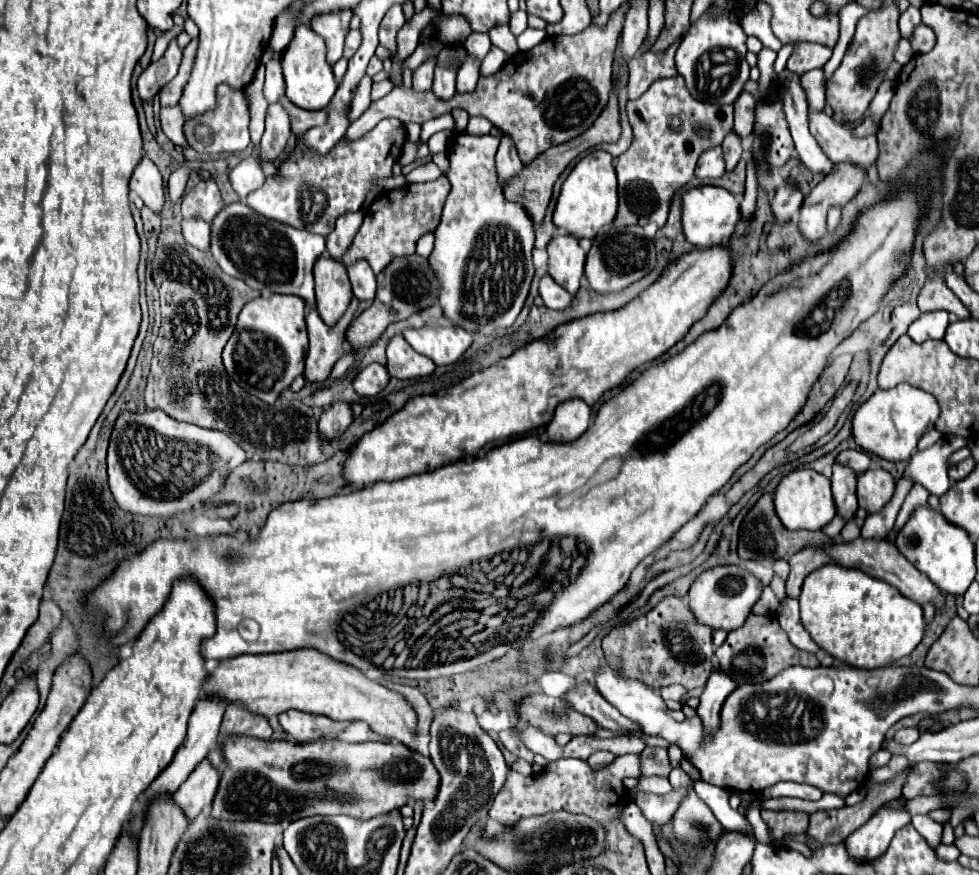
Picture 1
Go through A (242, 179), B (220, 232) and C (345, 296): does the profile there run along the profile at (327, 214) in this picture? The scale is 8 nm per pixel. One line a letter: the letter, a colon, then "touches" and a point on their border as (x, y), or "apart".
A: touches (255, 189)
B: touches (281, 222)
C: apart

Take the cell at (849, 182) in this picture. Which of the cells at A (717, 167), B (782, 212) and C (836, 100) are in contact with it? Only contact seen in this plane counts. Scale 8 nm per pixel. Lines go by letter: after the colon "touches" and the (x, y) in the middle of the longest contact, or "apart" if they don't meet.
A: apart
B: touches (800, 207)
C: apart

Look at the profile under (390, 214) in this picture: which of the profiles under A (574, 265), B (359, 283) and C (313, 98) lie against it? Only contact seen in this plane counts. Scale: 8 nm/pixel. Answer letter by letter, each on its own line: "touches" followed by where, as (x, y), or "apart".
A: apart
B: touches (363, 259)
C: apart

